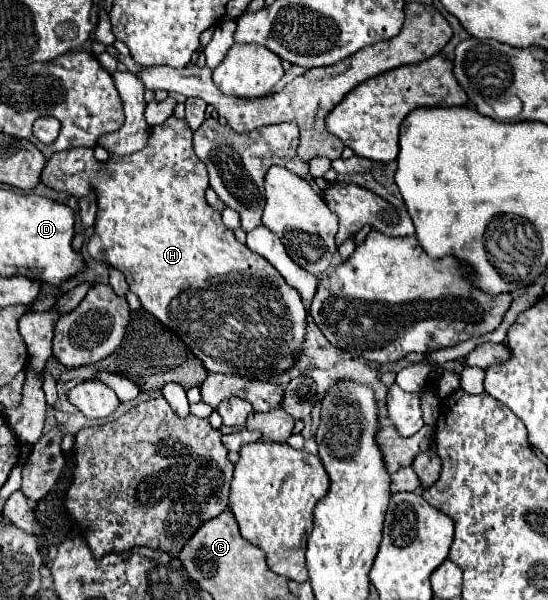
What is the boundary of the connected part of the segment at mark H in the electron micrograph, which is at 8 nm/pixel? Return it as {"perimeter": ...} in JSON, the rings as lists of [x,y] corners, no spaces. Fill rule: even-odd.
{"perimeter":[[[168,117],[162,125],[152,127],[148,145],[142,151],[98,163],[92,149],[78,147],[66,151],[68,159],[80,159],[80,163],[84,163],[84,169],[74,175],[76,181],[60,181],[62,171],[54,163],[48,163],[42,173],[42,183],[74,197],[84,197],[90,189],[98,191],[96,231],[87,243],[90,257],[106,261],[124,275],[130,275],[126,281],[130,291],[140,297],[142,307],[170,331],[176,331],[204,363],[208,373],[232,373],[266,381],[298,363],[306,343],[308,311],[298,291],[290,287],[264,257],[258,257],[258,253],[238,243],[234,231],[226,229],[222,223],[220,213],[206,203],[204,191],[208,187],[208,173],[204,163],[194,155],[192,135],[194,131],[186,119]],[[230,271],[238,271],[238,279],[228,279]]]}

